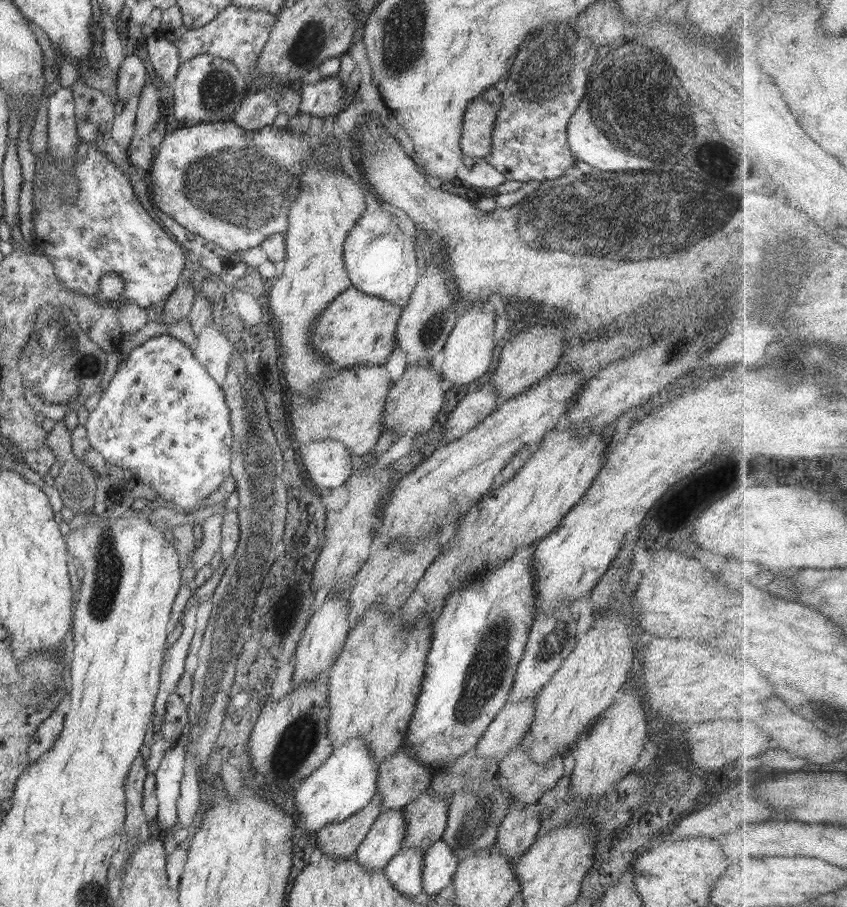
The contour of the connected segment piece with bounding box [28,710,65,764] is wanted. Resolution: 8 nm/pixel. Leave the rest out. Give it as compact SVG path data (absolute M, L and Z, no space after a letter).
M56 710L36 729L28 747L28 758L30 758L31 764L40 760L40 756L44 756L44 752L50 752L52 746L56 744L56 740L58 740L63 729L64 718L62 712Z

